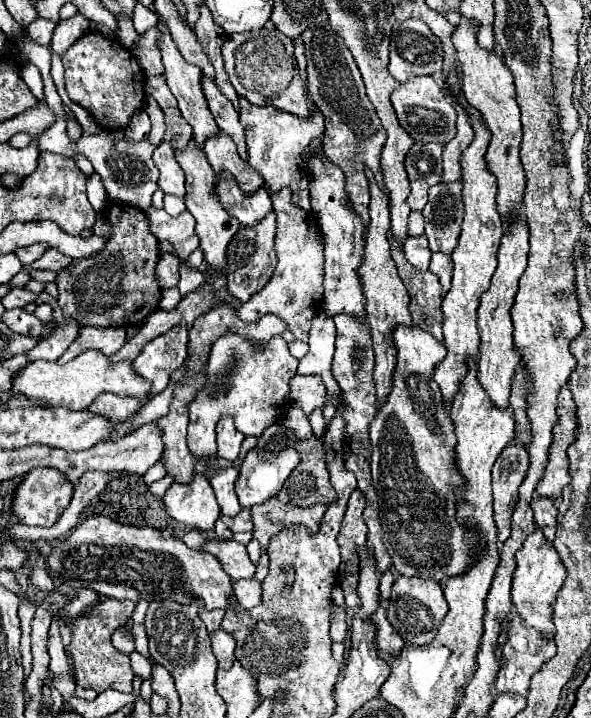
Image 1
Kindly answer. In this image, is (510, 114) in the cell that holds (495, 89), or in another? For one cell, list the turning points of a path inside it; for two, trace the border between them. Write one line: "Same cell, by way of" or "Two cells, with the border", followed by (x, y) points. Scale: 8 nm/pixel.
Same cell, by way of (506, 102)

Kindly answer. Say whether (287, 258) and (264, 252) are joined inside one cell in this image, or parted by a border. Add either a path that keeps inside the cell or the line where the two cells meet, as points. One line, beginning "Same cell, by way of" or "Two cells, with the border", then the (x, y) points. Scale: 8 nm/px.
Two cells, with the border (243, 304), (249, 301), (254, 293), (261, 291), (264, 285), (270, 281), (278, 262), (275, 250), (277, 217), (276, 212), (273, 210)

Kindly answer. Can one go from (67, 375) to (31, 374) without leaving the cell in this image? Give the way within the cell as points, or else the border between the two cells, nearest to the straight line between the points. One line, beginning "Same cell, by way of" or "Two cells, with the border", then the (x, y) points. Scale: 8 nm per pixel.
Same cell, by way of (49, 376)

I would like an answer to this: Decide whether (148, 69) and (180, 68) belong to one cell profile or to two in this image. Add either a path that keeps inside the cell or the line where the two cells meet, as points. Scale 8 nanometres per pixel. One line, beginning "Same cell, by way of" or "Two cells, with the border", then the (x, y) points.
Two cells, with the border (156, 27), (162, 32), (156, 43), (158, 43), (158, 49), (160, 49), (162, 54), (164, 76)

